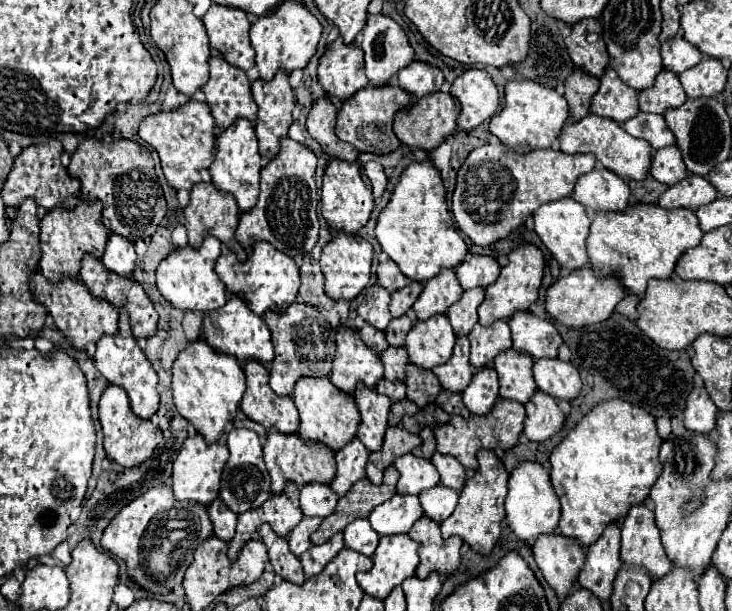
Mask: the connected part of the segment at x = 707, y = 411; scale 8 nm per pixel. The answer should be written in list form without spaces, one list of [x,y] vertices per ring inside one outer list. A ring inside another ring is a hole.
[[[704,385],[694,387],[684,409],[686,429],[698,433],[712,433],[716,427],[716,415],[716,405],[712,403],[712,399],[708,399],[708,391],[704,391]]]

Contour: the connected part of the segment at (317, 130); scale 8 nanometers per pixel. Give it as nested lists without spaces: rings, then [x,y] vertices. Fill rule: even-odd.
[[[322,97],[322,99],[314,101],[314,105],[308,113],[306,129],[320,143],[320,147],[324,149],[326,155],[354,161],[358,157],[358,151],[350,143],[344,143],[336,137],[334,121],[336,121],[336,105],[328,97]]]

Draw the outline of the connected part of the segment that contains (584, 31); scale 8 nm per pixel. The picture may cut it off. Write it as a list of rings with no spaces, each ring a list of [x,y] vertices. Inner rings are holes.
[[[582,19],[572,27],[572,33],[566,37],[568,55],[574,61],[574,65],[594,77],[600,77],[604,73],[608,65],[608,53],[604,41],[588,41],[588,35],[602,35],[602,29],[604,27],[600,19]]]

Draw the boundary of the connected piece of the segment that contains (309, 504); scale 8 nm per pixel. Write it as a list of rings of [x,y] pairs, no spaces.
[[[308,483],[300,487],[300,507],[304,515],[314,515],[314,517],[328,517],[336,503],[338,495],[330,489],[328,483]]]

